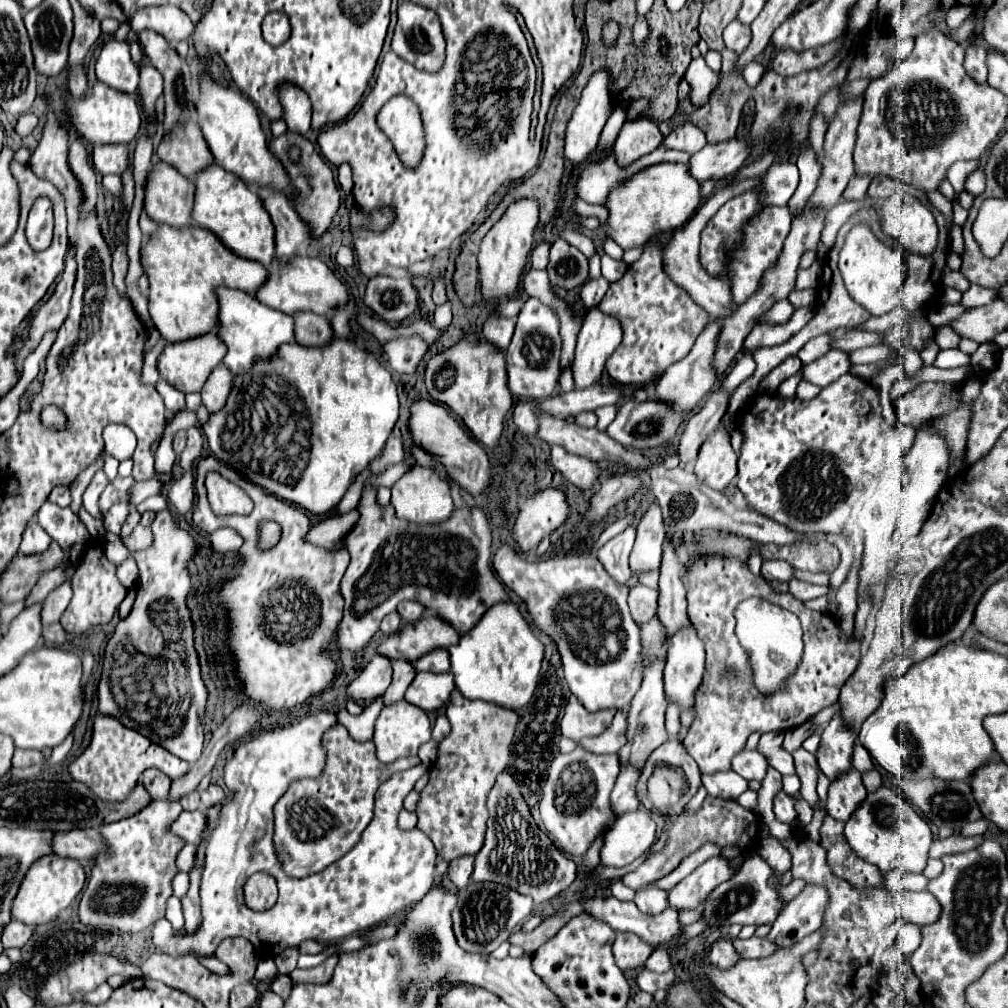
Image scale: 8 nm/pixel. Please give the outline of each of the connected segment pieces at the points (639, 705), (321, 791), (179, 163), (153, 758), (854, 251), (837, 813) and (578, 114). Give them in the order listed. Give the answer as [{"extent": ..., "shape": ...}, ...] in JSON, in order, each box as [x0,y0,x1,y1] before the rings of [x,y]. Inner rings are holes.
[{"extent":[619,661,669,773],"shape":[[[655,661],[643,675],[643,685],[639,689],[639,693],[633,697],[631,701],[631,709],[627,715],[627,743],[621,747],[619,751],[619,763],[621,767],[625,765],[633,765],[639,773],[643,771],[643,765],[647,761],[647,757],[659,747],[663,745],[669,735],[665,731],[665,709],[667,709],[667,701],[665,701],[665,693],[663,693],[663,661]]]},{"extent":[273,723,421,879],"shape":[[[335,723],[327,735],[323,735],[323,749],[327,755],[323,773],[313,779],[291,781],[273,811],[273,845],[279,853],[283,871],[295,879],[323,871],[327,865],[341,859],[361,839],[363,829],[371,823],[373,797],[379,785],[391,775],[421,763],[419,757],[407,757],[393,761],[391,765],[383,765],[375,757],[373,741],[355,741],[341,723]]]},{"extent":[157,121,213,179],"shape":[[[195,121],[185,127],[175,127],[171,137],[163,137],[159,143],[157,155],[161,161],[173,165],[187,179],[193,179],[199,171],[207,169],[213,163],[207,141]]]},{"extent":[69,715,189,803],"shape":[[[97,715],[93,725],[93,739],[89,747],[83,751],[83,755],[71,763],[69,773],[73,779],[85,783],[97,797],[115,803],[115,801],[123,801],[131,793],[131,789],[135,787],[135,783],[139,781],[141,773],[147,767],[157,767],[169,779],[177,779],[185,775],[189,769],[189,765],[183,759],[171,755],[167,749],[155,745],[147,737],[135,733],[133,729],[127,729],[117,719]]]},{"extent":[838,223,907,315],"shape":[[[863,223],[857,225],[859,237],[855,237],[853,241],[851,239],[845,241],[845,247],[839,255],[838,268],[847,291],[857,303],[861,303],[871,315],[885,315],[901,303],[899,289],[905,281],[907,265],[903,255],[897,249],[891,249],[883,241],[879,241],[869,225]]]},{"extent":[825,769,867,821],"shape":[[[849,769],[831,781],[825,805],[833,819],[847,821],[865,797],[867,789],[861,783],[861,773],[857,769]]]},{"extent":[565,67,613,165],"shape":[[[607,67],[597,69],[589,77],[587,87],[583,89],[581,99],[577,101],[577,107],[573,111],[573,117],[571,117],[569,125],[567,125],[567,131],[565,131],[565,157],[571,163],[575,163],[575,165],[581,165],[583,161],[587,161],[589,153],[595,151],[597,141],[599,141],[599,135],[601,135],[601,129],[605,127],[605,121],[611,115],[613,99],[611,99],[611,93],[609,93],[609,81],[611,81],[611,73],[609,73]]]}]

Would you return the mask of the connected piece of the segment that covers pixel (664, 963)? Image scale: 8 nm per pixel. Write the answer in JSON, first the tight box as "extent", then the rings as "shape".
{"extent":[645,951,671,973],"shape":[[[653,951],[651,957],[645,961],[645,969],[655,971],[655,973],[665,973],[667,969],[671,969],[669,953],[667,951]]]}

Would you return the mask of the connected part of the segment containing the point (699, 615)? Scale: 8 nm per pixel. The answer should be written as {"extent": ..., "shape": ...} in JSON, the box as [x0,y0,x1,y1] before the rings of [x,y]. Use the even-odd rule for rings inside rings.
{"extent":[683,555,861,773],"shape":[[[695,555],[693,561],[687,565],[685,571],[685,583],[687,583],[687,603],[689,603],[689,621],[699,631],[699,639],[705,643],[705,675],[695,691],[695,719],[687,731],[687,737],[683,741],[687,753],[697,761],[701,773],[717,773],[731,769],[731,759],[745,749],[745,743],[751,733],[765,729],[767,731],[787,731],[793,727],[799,727],[801,723],[809,721],[815,713],[819,713],[823,707],[835,703],[839,697],[839,689],[843,687],[843,681],[855,671],[855,665],[861,657],[861,643],[851,637],[851,641],[841,641],[839,637],[839,625],[829,613],[809,611],[803,601],[791,597],[791,593],[775,593],[773,587],[763,579],[753,575],[747,565],[743,565],[737,557],[731,555]],[[747,597],[761,597],[767,599],[783,609],[789,609],[801,619],[803,627],[803,661],[799,663],[799,669],[795,671],[795,677],[791,677],[791,685],[783,693],[775,693],[775,697],[763,697],[759,689],[755,689],[755,683],[751,681],[751,665],[747,665],[747,653],[743,653],[743,647],[739,645],[735,637],[735,607],[747,599]]]}

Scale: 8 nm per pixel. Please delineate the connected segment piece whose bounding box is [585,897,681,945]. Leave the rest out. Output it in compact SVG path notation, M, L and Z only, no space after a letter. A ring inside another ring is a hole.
M593 897L585 903L585 911L591 913L595 919L609 923L617 931L637 933L651 945L665 943L681 931L675 909L665 909L659 915L645 915L633 901L619 901L615 897Z

